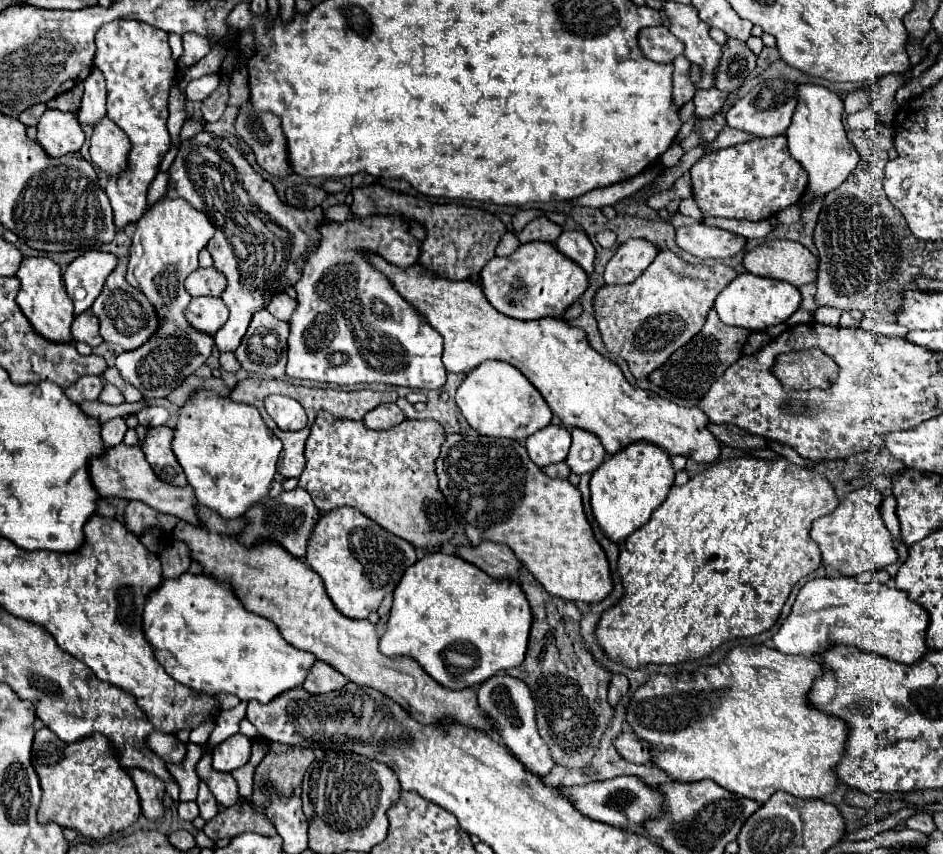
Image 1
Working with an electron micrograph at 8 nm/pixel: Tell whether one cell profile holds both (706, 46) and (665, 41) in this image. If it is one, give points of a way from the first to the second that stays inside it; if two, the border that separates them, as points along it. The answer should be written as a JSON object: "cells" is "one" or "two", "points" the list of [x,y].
{"cells":"two","points":[[666,24],[667,28],[670,30],[670,33],[672,33],[672,35],[675,35],[683,43],[683,54]]}

